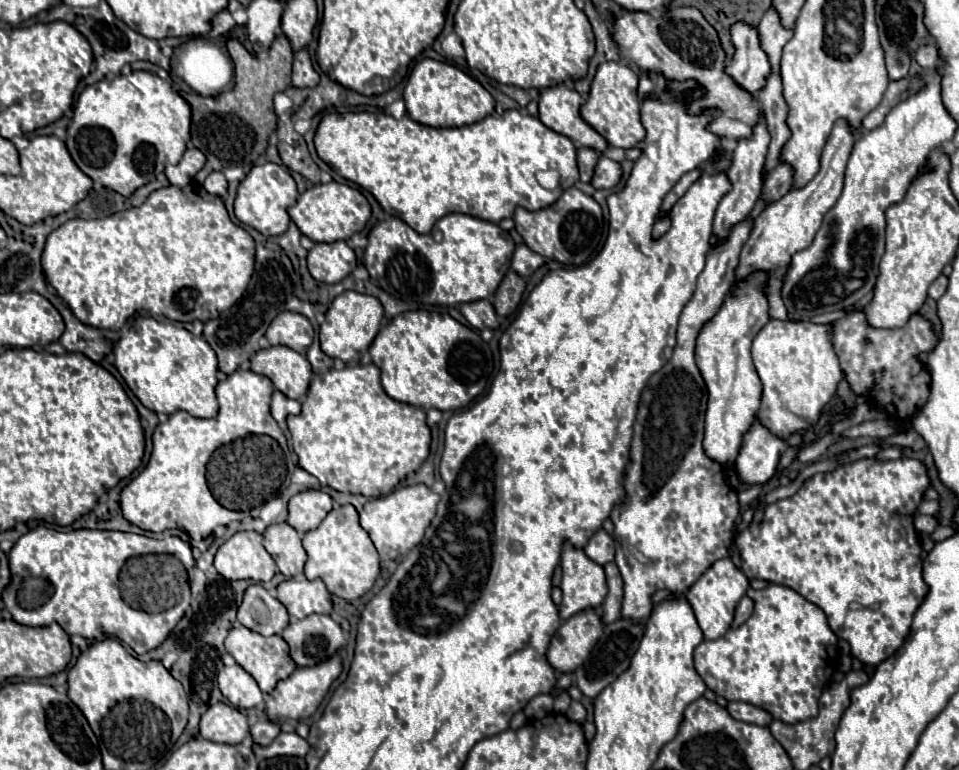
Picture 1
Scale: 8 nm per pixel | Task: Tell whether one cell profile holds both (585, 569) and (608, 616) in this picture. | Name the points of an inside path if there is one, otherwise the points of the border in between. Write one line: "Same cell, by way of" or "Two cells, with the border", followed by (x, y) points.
Two cells, with the border (599, 611), (608, 593), (608, 585), (606, 582), (606, 575), (603, 566)

